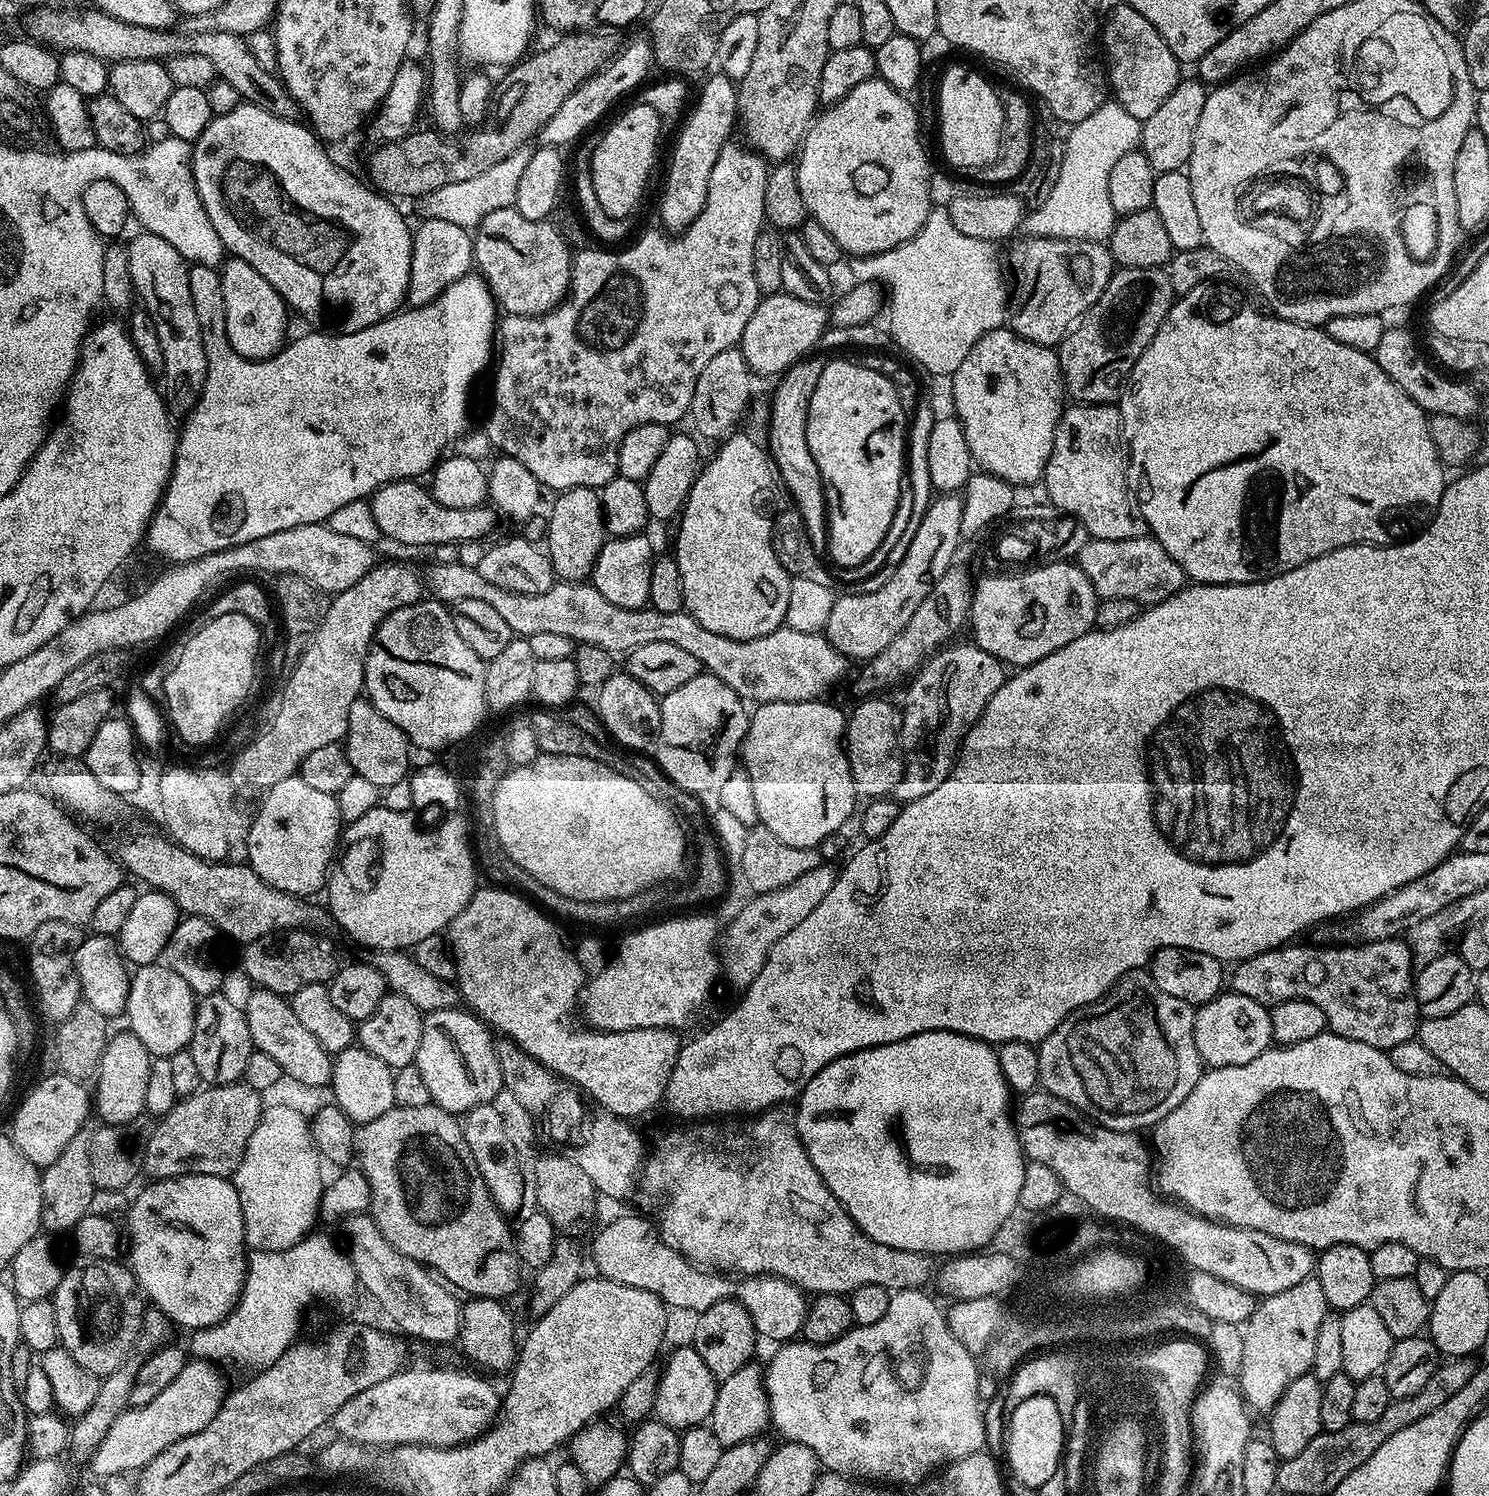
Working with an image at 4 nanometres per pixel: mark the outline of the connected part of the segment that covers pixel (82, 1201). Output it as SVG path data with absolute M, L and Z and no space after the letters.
M85 1126L70 1138L70 1146L58 1154L55 1162L50 1162L50 1166L43 1169L40 1177L42 1186L42 1214L40 1222L43 1231L48 1234L56 1232L71 1233L78 1222L90 1212L90 1199L95 1192L93 1182L93 1162L92 1162L92 1134L93 1129Z

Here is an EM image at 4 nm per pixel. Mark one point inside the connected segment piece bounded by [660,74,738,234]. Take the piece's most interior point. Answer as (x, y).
(704, 134)

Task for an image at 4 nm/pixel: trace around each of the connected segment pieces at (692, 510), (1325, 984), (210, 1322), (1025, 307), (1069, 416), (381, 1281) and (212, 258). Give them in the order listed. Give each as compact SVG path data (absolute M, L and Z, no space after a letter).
M732 434L727 437L719 445L720 449L716 452L716 457L712 461L705 463L701 467L699 474L696 476L694 486L688 495L688 501L684 503L683 511L678 516L680 529L676 532L676 549L674 555L678 562L678 570L682 573L682 594L684 595L684 608L698 622L702 622L702 626L706 626L706 630L714 630L714 634L722 634L726 638L734 638L735 640L749 640L750 638L762 638L766 634L770 634L773 630L784 624L786 618L786 602L790 602L790 582L793 577L782 566L782 562L778 558L778 554L772 545L772 529L774 527L773 517L764 513L764 491L772 484L772 474L774 478L774 470L770 465L770 456L762 447L759 448L754 441L748 436L736 436Z
M1397 938L1351 946L1320 946L1324 948L1307 948L1300 943L1292 942L1283 948L1266 950L1262 954L1254 954L1254 958L1239 961L1233 967L1236 969L1233 972L1231 969L1230 972L1231 991L1246 998L1254 998L1254 1002L1265 1006L1291 1000L1314 1002L1314 1006L1318 1006L1318 1010L1326 1014L1327 1031L1354 1042L1366 1042L1366 1046L1387 1050L1417 1035L1422 1017L1416 1001L1414 965L1407 939Z
M193 1174L149 1185L134 1196L126 1217L126 1240L132 1243L128 1252L132 1259L132 1275L136 1277L141 1293L173 1325L180 1327L181 1324L187 1330L214 1326L235 1310L244 1289L244 1275L248 1273L249 1253L244 1242L244 1219L235 1183L223 1176Z
M1028 236L1006 256L1010 269L1010 327L1035 344L1059 345L1098 302L1114 271L1112 251L1098 240L1051 240Z
M1076 402L1065 407L1056 427L1050 458L1044 467L1042 479L1048 491L1049 501L1059 507L1061 513L1082 522L1082 526L1086 526L1089 537L1097 540L1138 538L1148 532L1148 524L1134 507L1134 500L1130 495L1130 481L1126 471L1126 444L1125 441L1124 444L1120 441L1120 428L1122 432L1122 413L1115 403Z
M352 1214L343 1224L344 1232L348 1235L346 1251L352 1259L357 1281L363 1291L365 1288L384 1307L385 1314L401 1328L399 1331L405 1337L413 1336L428 1344L448 1344L451 1340L453 1343L460 1334L462 1311L461 1301L456 1301L457 1293L445 1287L425 1265L394 1250L394 1246L382 1238L371 1215Z
M169 136L152 143L156 148L156 180L152 180L152 168L124 168L124 176L107 176L106 179L92 176L88 185L104 180L113 182L126 194L129 211L143 231L165 238L189 263L204 264L215 269L221 267L226 258L226 249L194 186L191 143Z

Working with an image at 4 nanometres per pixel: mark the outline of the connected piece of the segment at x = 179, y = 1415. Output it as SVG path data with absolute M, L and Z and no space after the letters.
M189 1359L182 1366L182 1374L158 1394L146 1406L129 1407L110 1426L106 1438L98 1446L98 1450L91 1456L90 1464L100 1478L120 1473L136 1474L146 1467L162 1450L174 1446L182 1438L190 1434L198 1434L198 1430L206 1430L210 1422L224 1405L226 1387L220 1377L221 1369L215 1363L207 1360Z

